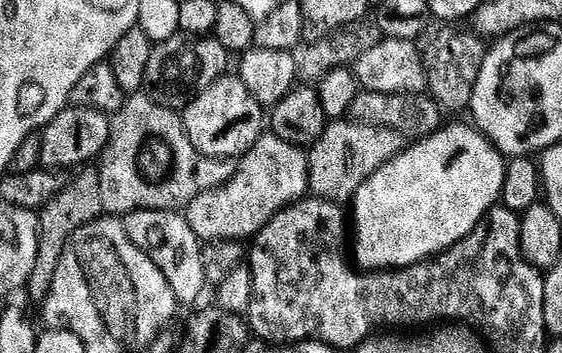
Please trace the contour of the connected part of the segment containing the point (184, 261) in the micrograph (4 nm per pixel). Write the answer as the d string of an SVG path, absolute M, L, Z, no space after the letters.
M139 210L131 212L123 220L127 230L127 238L163 270L163 278L171 285L171 290L175 290L175 298L178 305L193 304L209 284L206 274L205 253L203 242L191 230L189 221L185 219L180 211L164 212L163 210Z

